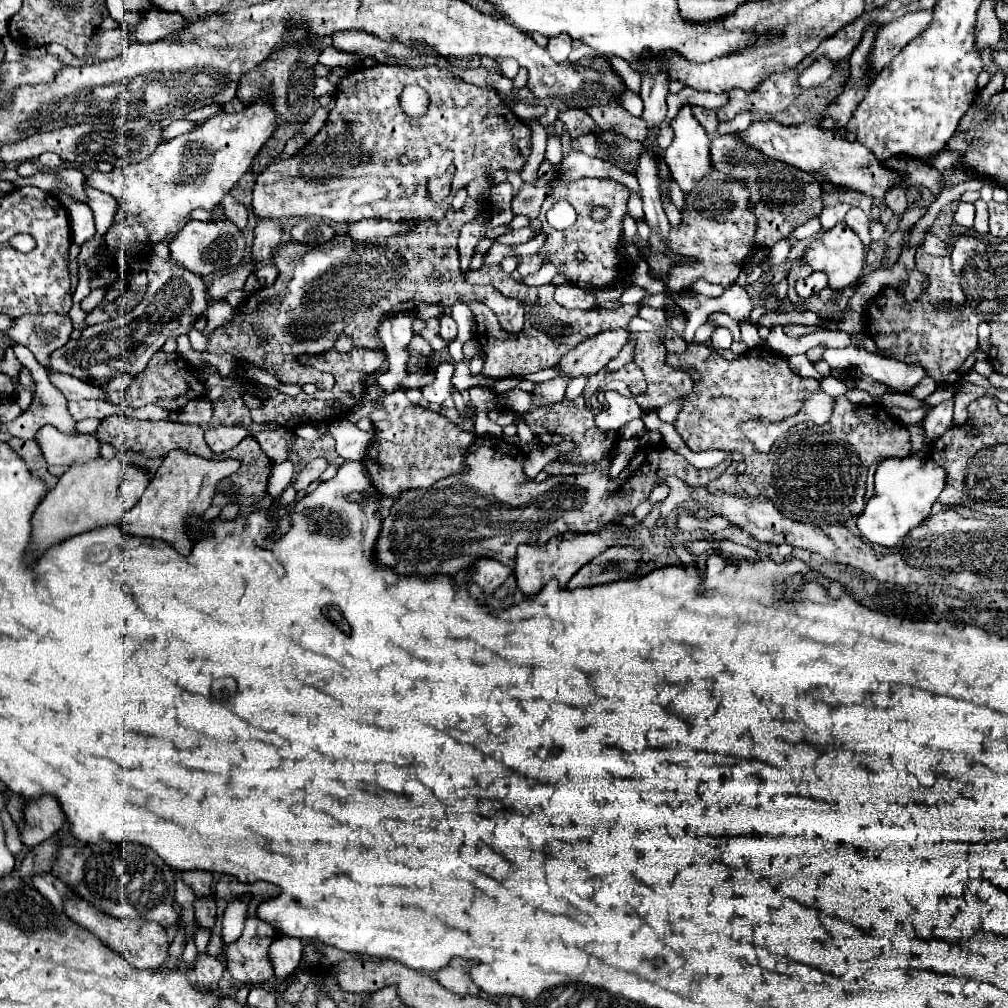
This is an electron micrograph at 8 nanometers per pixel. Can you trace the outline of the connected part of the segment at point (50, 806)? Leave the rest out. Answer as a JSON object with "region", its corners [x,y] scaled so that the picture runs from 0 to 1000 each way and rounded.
{"region":[[[54,791],[28,795],[24,801],[24,807],[26,807],[26,820],[20,826],[20,832],[28,840],[40,838],[63,818],[63,807]]]}

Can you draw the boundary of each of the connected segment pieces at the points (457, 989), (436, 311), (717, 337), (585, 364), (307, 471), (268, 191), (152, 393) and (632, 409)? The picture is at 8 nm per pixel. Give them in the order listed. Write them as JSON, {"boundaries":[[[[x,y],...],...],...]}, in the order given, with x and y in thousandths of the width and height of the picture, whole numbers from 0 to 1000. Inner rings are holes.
{"boundaries":[[[[448,953],[448,957],[444,957],[444,961],[438,961],[437,965],[431,965],[429,969],[433,969],[437,973],[437,977],[440,977],[444,983],[448,983],[452,987],[476,989],[474,977],[462,965],[466,955],[468,953]]],[[[417,301],[411,309],[415,316],[425,316],[425,314],[435,314],[438,311],[438,305],[433,301]]],[[[718,324],[710,326],[706,330],[705,337],[708,346],[724,346],[727,339],[725,329]]],[[[607,326],[607,328],[597,328],[595,332],[573,340],[558,354],[556,358],[558,372],[569,376],[573,372],[585,374],[593,370],[607,354],[615,350],[621,338],[623,338],[623,328]]],[[[319,453],[308,457],[308,459],[296,469],[296,473],[294,473],[294,477],[292,477],[294,487],[302,487],[312,475],[315,475],[315,473],[319,471],[319,467],[321,467],[323,463],[325,463],[325,457],[319,455]]],[[[373,63],[371,66],[355,66],[351,70],[347,70],[343,76],[337,78],[335,82],[335,88],[333,88],[333,106],[327,110],[325,114],[325,120],[321,122],[321,126],[313,132],[312,138],[308,138],[294,154],[286,156],[286,154],[280,154],[278,158],[270,160],[254,178],[254,184],[250,188],[252,191],[252,197],[250,197],[250,205],[252,205],[252,211],[256,215],[268,215],[268,217],[284,217],[284,215],[319,215],[319,217],[327,217],[327,219],[333,219],[333,221],[347,221],[347,219],[357,219],[357,217],[363,217],[363,215],[377,215],[377,217],[385,217],[385,219],[399,219],[399,217],[415,217],[415,219],[437,219],[440,217],[442,209],[437,209],[437,203],[431,203],[423,197],[423,182],[427,176],[433,176],[433,174],[440,174],[444,164],[450,164],[452,166],[452,172],[450,172],[450,180],[448,180],[448,191],[456,189],[458,186],[462,186],[468,178],[472,176],[484,176],[488,174],[490,170],[500,170],[500,172],[518,172],[520,168],[520,162],[528,150],[526,146],[526,136],[528,136],[528,128],[518,120],[514,118],[504,106],[500,106],[496,102],[496,94],[490,86],[486,84],[468,84],[468,82],[460,82],[456,80],[454,86],[452,86],[452,110],[450,112],[450,74],[448,72],[438,72],[438,74],[446,74],[442,80],[438,80],[437,76],[437,82],[435,82],[435,76],[429,76],[429,90],[433,86],[435,92],[429,92],[433,94],[433,100],[429,102],[427,110],[423,110],[421,116],[417,116],[415,120],[409,120],[407,116],[403,116],[403,112],[399,110],[397,106],[397,92],[403,84],[417,84],[421,86],[421,68],[433,68],[433,66],[419,66],[419,68],[405,68],[405,66],[395,66],[395,64],[379,64],[379,63]]],[[[161,346],[157,350],[153,350],[153,354],[149,356],[143,370],[135,372],[131,382],[127,386],[123,386],[123,396],[133,406],[153,400],[153,402],[159,402],[161,406],[173,408],[173,410],[179,408],[187,398],[196,396],[200,392],[204,392],[204,384],[202,384],[202,378],[196,374],[194,366],[188,364],[188,360],[185,356],[181,356],[177,350],[165,350]]],[[[601,390],[603,404],[591,412],[591,422],[599,428],[611,428],[619,420],[637,412],[637,404],[629,398],[629,394],[615,394],[613,390]]]]}

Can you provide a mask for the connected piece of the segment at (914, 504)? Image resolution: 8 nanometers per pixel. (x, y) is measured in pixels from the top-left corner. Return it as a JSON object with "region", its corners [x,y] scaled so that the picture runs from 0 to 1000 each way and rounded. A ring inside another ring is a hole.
{"region":[[[921,443],[911,451],[897,455],[879,455],[869,465],[869,489],[861,495],[857,507],[851,511],[851,527],[861,533],[863,539],[887,543],[897,531],[901,531],[909,521],[913,521],[938,479],[938,469],[933,461],[921,453]]]}

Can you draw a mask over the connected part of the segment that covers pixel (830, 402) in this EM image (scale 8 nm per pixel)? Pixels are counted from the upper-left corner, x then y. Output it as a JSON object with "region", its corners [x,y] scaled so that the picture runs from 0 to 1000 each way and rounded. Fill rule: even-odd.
{"region":[[[815,387],[807,390],[797,399],[796,412],[791,410],[788,418],[790,418],[790,422],[793,421],[792,418],[801,419],[803,422],[816,422],[822,418],[827,401],[828,396]],[[798,412],[802,412],[802,414],[798,414]],[[798,416],[802,416],[802,418],[798,418]]]}

